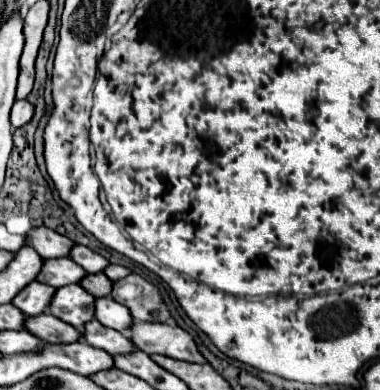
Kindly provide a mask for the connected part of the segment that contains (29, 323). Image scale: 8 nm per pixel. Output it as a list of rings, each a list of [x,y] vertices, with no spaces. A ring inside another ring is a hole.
[[[48,312],[40,316],[28,316],[24,320],[24,330],[28,330],[30,334],[34,334],[36,338],[48,344],[68,344],[68,342],[80,340],[80,330],[50,316]]]

